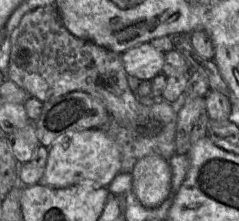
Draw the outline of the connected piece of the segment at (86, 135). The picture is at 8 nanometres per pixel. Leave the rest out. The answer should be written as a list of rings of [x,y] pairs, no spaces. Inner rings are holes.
[[[103,128],[69,133],[47,148],[47,163],[40,183],[50,187],[64,188],[79,183],[106,187],[121,171],[121,151]]]

